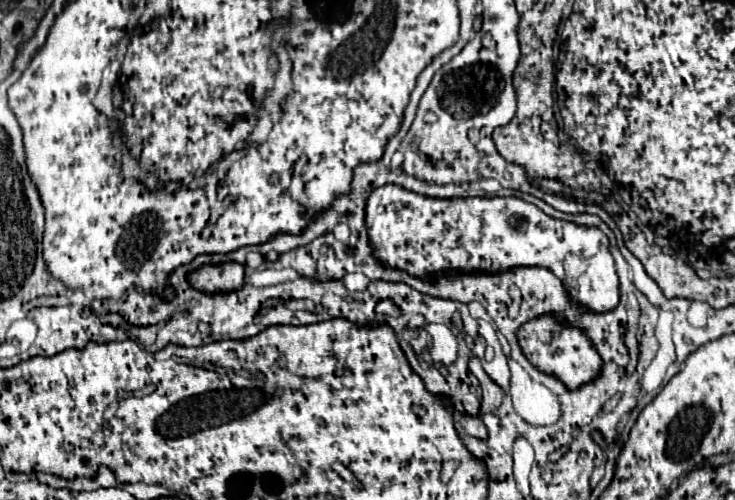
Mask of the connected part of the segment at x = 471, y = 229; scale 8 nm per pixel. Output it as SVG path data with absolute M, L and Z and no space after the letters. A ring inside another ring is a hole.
M386 184L386 186L376 188L370 194L366 202L366 224L370 232L370 242L374 246L374 256L384 266L406 270L408 274L424 278L424 280L430 276L438 276L446 270L500 272L514 266L542 266L542 268L552 270L558 278L564 278L564 284L566 284L568 276L564 274L564 256L568 252L580 252L580 256L590 256L590 262L582 278L578 278L577 284L574 287L566 286L570 297L596 314L610 312L620 302L618 274L614 268L614 258L610 254L610 244L608 244L606 234L596 226L580 226L566 220L554 220L552 216L544 214L538 206L524 202L516 196L430 198L430 196L410 192L396 184Z

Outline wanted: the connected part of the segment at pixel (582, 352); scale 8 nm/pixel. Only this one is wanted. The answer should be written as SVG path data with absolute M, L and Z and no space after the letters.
M540 316L532 322L524 322L524 326L520 326L516 336L524 356L532 362L532 366L536 366L544 374L556 376L568 390L576 390L582 384L588 384L600 376L602 358L594 350L584 330L576 330L574 326L556 320L554 316Z

